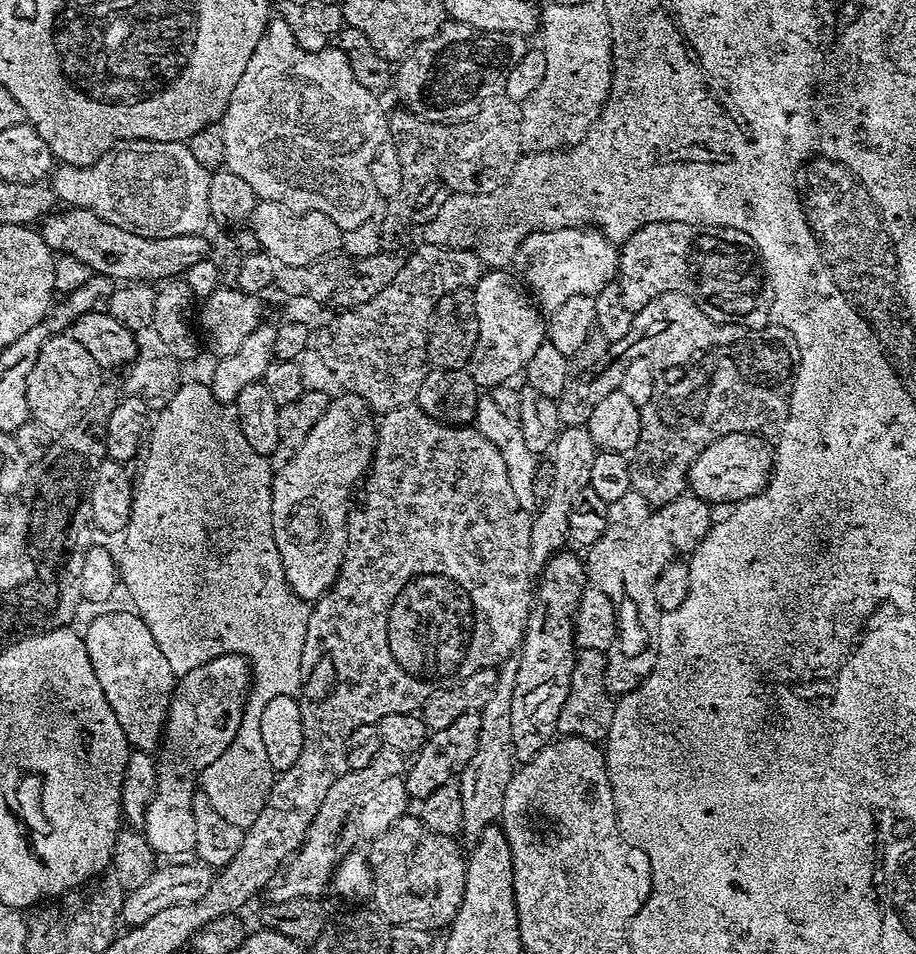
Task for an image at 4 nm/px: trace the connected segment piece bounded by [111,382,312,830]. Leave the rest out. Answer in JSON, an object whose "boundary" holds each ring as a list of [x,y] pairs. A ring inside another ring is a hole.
{"boundary":[[[181,383],[167,397],[166,403],[168,405],[161,410],[160,417],[157,420],[155,417],[154,423],[151,425],[150,435],[146,440],[146,451],[143,453],[143,456],[145,455],[144,465],[140,468],[140,477],[137,475],[134,480],[130,522],[126,522],[126,526],[119,532],[118,539],[115,541],[117,544],[111,545],[112,556],[116,559],[119,583],[122,585],[123,591],[125,588],[129,598],[132,599],[131,607],[153,634],[158,649],[162,650],[163,657],[170,662],[170,669],[175,672],[177,677],[185,676],[190,670],[219,656],[241,657],[250,669],[250,687],[244,702],[244,713],[240,719],[240,725],[234,734],[234,742],[230,742],[230,746],[226,746],[224,753],[220,757],[214,758],[214,762],[210,762],[210,766],[206,766],[198,776],[199,787],[206,794],[212,809],[218,814],[222,814],[222,818],[226,818],[226,822],[234,822],[234,826],[247,830],[254,822],[254,818],[258,818],[274,779],[270,758],[266,758],[266,745],[262,743],[262,710],[273,696],[299,693],[302,678],[302,646],[306,642],[306,626],[312,609],[309,601],[294,594],[292,585],[284,581],[282,558],[278,554],[278,546],[274,542],[272,533],[270,498],[272,497],[274,468],[268,465],[269,457],[258,454],[258,450],[254,450],[254,446],[250,446],[250,442],[246,442],[246,438],[242,438],[242,430],[238,426],[235,415],[230,411],[229,405],[216,400],[207,383]]]}

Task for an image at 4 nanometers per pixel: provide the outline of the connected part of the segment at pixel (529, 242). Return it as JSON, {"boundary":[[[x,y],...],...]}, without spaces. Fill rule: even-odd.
{"boundary":[[[592,226],[555,228],[530,234],[518,246],[514,272],[541,309],[551,310],[574,296],[595,296],[616,276],[618,248]]]}

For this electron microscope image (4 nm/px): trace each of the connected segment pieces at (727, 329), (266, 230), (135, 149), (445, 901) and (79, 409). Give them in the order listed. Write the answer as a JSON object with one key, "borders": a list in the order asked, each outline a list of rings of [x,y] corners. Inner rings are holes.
{"borders":[[[[667,291],[666,294],[658,294],[658,297],[652,298],[635,315],[634,322],[630,324],[630,330],[626,330],[624,340],[628,342],[646,342],[647,336],[664,336],[664,344],[666,348],[654,348],[649,352],[649,357],[653,361],[655,370],[654,376],[654,394],[650,394],[650,402],[646,402],[646,406],[640,409],[640,433],[638,434],[638,442],[632,447],[628,465],[630,466],[630,482],[632,483],[632,491],[642,494],[648,499],[649,504],[653,506],[666,506],[672,500],[678,499],[685,495],[686,480],[685,476],[688,465],[706,446],[710,446],[710,442],[714,442],[718,438],[722,438],[731,432],[754,432],[764,434],[767,428],[783,425],[788,419],[788,401],[792,398],[792,381],[795,375],[796,365],[796,344],[793,342],[793,336],[784,327],[778,327],[773,324],[764,325],[761,328],[748,328],[744,324],[728,324],[714,322],[710,317],[704,314],[703,310],[688,295],[679,294],[677,291]],[[664,360],[670,360],[668,366],[670,370],[674,368],[672,374],[664,374],[660,378],[660,372],[664,372]]],[[[260,200],[252,211],[250,230],[254,234],[257,245],[272,257],[277,265],[306,266],[306,262],[314,262],[323,256],[333,255],[340,244],[342,230],[326,214],[321,212],[290,212],[287,208]]],[[[179,139],[174,140],[120,140],[111,148],[105,150],[102,155],[92,164],[87,164],[79,168],[73,164],[60,164],[59,167],[51,173],[50,187],[54,190],[59,203],[72,208],[85,208],[94,214],[98,214],[98,218],[102,218],[106,222],[110,222],[114,226],[122,226],[122,230],[130,230],[130,234],[138,234],[142,238],[174,238],[182,234],[190,234],[195,236],[203,233],[204,229],[210,224],[210,213],[208,211],[208,178],[209,169],[202,166],[202,162],[194,159],[194,154],[190,154],[187,143],[181,142]]],[[[406,814],[386,834],[377,836],[367,845],[366,859],[371,872],[371,907],[378,913],[381,920],[389,925],[418,924],[431,926],[433,929],[443,929],[452,923],[452,919],[458,914],[458,906],[464,897],[464,870],[466,856],[456,846],[457,841],[450,836],[443,836],[437,832],[431,832],[423,824],[419,815]]],[[[53,334],[49,336],[38,350],[34,362],[34,370],[30,370],[30,378],[26,382],[26,402],[29,417],[53,434],[59,434],[74,426],[89,415],[92,403],[100,392],[100,376],[102,370],[90,354],[70,334]]]]}

